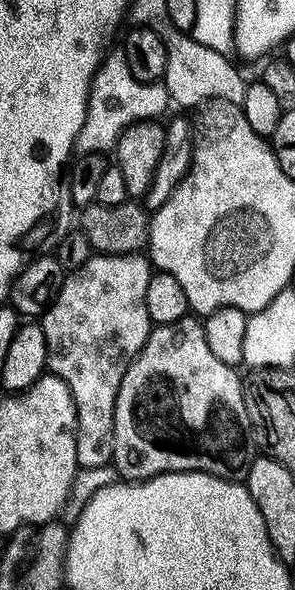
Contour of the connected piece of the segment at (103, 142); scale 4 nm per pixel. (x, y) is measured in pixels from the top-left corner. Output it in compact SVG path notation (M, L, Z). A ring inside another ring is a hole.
M111 49L90 81L86 115L74 141L74 154L106 154L113 151L120 136L134 122L161 119L166 106L170 105L170 97L162 82L138 82L136 76L128 72L128 60L122 49Z

